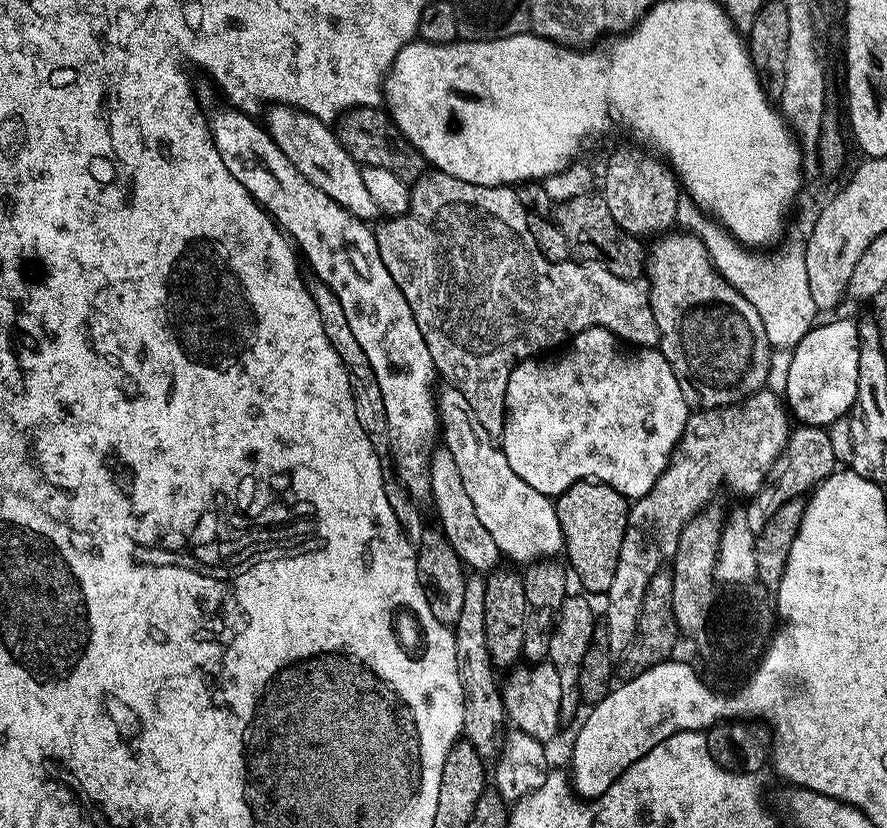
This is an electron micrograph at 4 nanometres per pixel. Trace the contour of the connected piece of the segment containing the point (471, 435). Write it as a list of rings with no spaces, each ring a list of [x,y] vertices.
[[[444,386],[438,392],[438,411],[440,413],[440,428],[442,431],[442,444],[454,454],[454,463],[458,465],[458,475],[462,477],[462,486],[466,486],[466,494],[470,502],[474,502],[474,511],[478,513],[478,518],[482,526],[486,526],[486,531],[490,533],[490,538],[494,538],[494,546],[505,557],[508,556],[520,566],[527,566],[537,560],[556,558],[564,552],[564,535],[562,526],[558,526],[558,514],[553,497],[542,494],[534,490],[514,470],[510,470],[510,462],[506,462],[503,447],[497,446],[482,430],[478,418],[474,418],[474,410],[470,410],[470,402],[462,398],[462,394],[457,388]]]

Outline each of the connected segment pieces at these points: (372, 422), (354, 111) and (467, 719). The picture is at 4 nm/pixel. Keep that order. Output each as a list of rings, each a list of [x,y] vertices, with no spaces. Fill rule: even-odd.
[[[315,278],[309,279],[307,286],[308,293],[314,298],[314,306],[318,306],[318,314],[322,318],[322,330],[326,330],[326,338],[330,338],[330,346],[338,350],[338,358],[342,358],[348,371],[354,398],[354,414],[358,414],[358,422],[362,422],[362,430],[366,430],[370,438],[370,446],[374,446],[380,461],[387,461],[390,456],[390,438],[386,422],[386,405],[382,403],[382,390],[378,386],[378,378],[374,378],[374,370],[369,360],[366,359],[362,346],[354,338],[346,319],[346,313],[342,311],[342,302],[338,302],[334,290],[330,290]]]
[[[383,107],[352,108],[338,119],[334,131],[343,148],[361,167],[381,167],[397,175],[409,186],[415,184],[427,169],[424,155],[406,139]]]
[[[478,574],[471,575],[464,584],[462,609],[458,616],[458,622],[452,626],[452,637],[455,640],[453,657],[457,661],[458,678],[463,690],[463,735],[478,750],[479,756],[486,762],[490,762],[499,757],[502,740],[499,734],[498,736],[496,734],[501,728],[502,722],[505,723],[506,713],[504,711],[503,693],[499,681],[496,682],[496,669],[492,665],[492,659],[486,646],[485,602],[485,579]]]

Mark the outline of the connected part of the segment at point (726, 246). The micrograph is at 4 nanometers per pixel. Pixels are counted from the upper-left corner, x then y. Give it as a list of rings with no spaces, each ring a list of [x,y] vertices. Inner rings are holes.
[[[682,196],[678,204],[678,214],[676,215],[676,224],[679,229],[689,231],[692,235],[699,237],[710,254],[712,265],[718,270],[720,276],[726,278],[732,286],[746,298],[756,310],[758,316],[762,318],[766,328],[768,343],[778,350],[792,350],[795,348],[805,334],[807,334],[817,323],[818,310],[814,306],[814,298],[811,297],[810,281],[807,279],[805,243],[800,239],[792,240],[786,243],[776,254],[762,257],[761,253],[748,249],[739,241],[733,239],[727,232],[727,229],[719,223],[712,221],[703,213],[691,197]]]

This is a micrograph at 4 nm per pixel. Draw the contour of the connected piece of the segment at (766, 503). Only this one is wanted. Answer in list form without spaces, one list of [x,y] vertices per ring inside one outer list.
[[[808,424],[793,427],[789,431],[786,446],[778,454],[774,466],[768,471],[764,485],[747,501],[746,522],[750,522],[750,530],[760,532],[770,518],[770,514],[774,514],[774,510],[778,510],[782,502],[798,500],[805,494],[811,493],[817,484],[821,484],[827,476],[837,471],[837,468],[834,446],[830,446],[830,438],[823,427]]]

